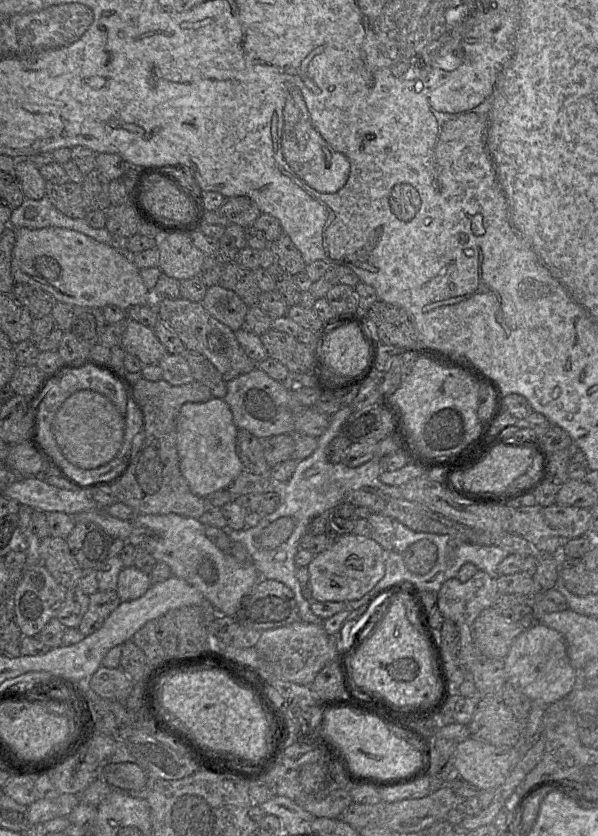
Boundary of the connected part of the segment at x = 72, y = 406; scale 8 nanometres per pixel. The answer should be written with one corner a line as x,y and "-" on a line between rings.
78,390
56,412
53,433
65,458
73,465
93,469
111,461
119,452
125,433
125,417
103,394

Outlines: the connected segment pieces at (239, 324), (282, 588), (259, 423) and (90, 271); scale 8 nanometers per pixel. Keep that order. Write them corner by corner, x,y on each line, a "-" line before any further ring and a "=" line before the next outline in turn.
219,284
210,286
201,303
212,316
233,331
243,327
249,306
232,290
=
260,578
235,615
243,626
265,631
301,621
293,591
277,580
=
258,367
230,380
226,386
227,393
224,400
230,407
235,425
259,439
280,434
294,434
297,417
305,408
311,408
304,407
294,399
283,385
283,381
271,378
=
71,229
15,230
11,272
16,283
39,287
51,294
56,302
81,307
115,306
127,311
132,306
151,304
155,300
128,253

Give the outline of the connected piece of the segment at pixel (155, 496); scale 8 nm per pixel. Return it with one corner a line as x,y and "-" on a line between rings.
141,377
137,382
130,382
130,390
136,399
143,418
142,439
134,458
125,472
110,486
117,502
133,508
138,514
165,515
178,514
185,517
200,519
206,512
206,501
196,496
180,472
177,451
177,417
181,406
186,402
206,402
211,399
210,389
201,382
193,380
182,385
172,385
160,379
151,381

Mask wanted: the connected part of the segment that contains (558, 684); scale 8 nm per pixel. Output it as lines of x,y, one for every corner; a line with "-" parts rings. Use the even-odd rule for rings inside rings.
544,624
525,629
513,641
504,658
506,682
516,683
535,704
550,705
570,694
577,683
577,670
571,665
565,639

